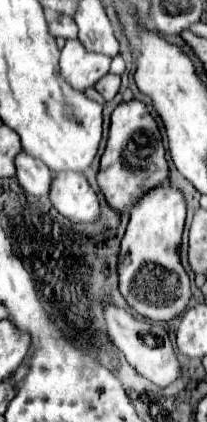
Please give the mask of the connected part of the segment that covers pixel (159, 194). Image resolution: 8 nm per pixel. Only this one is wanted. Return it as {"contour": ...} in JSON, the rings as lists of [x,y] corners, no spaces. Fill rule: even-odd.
{"contour":[[[159,186],[145,194],[131,210],[127,232],[119,250],[119,292],[129,308],[153,322],[177,318],[189,298],[189,276],[179,258],[179,244],[185,224],[185,200],[173,186]]]}

